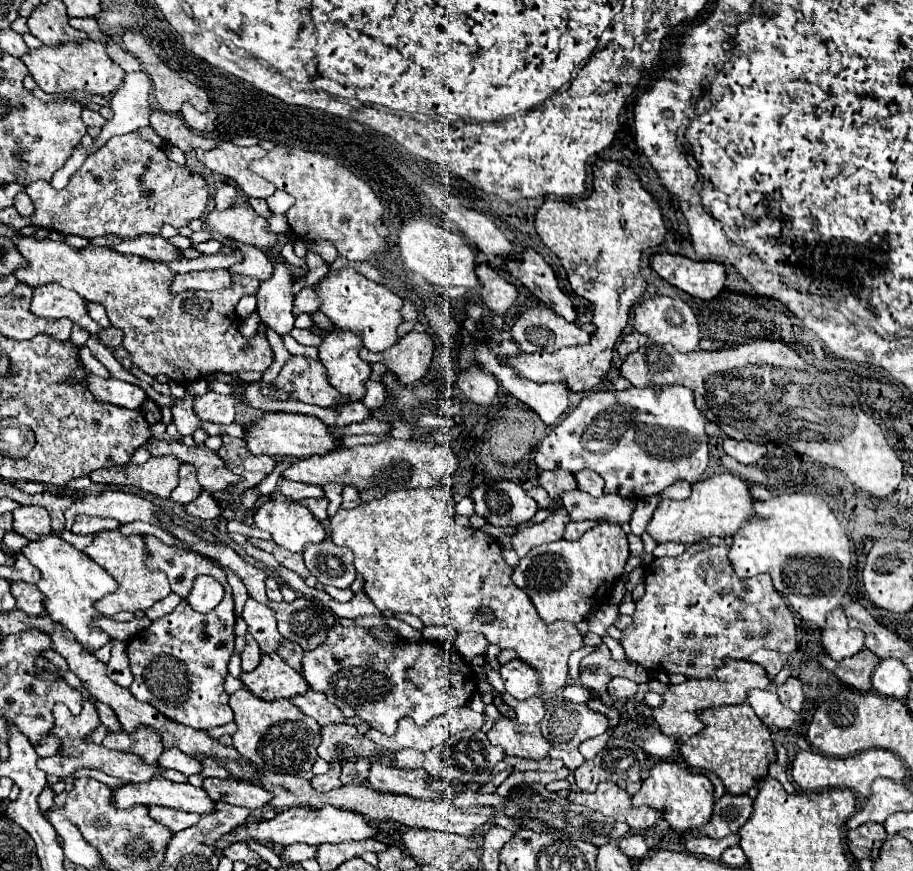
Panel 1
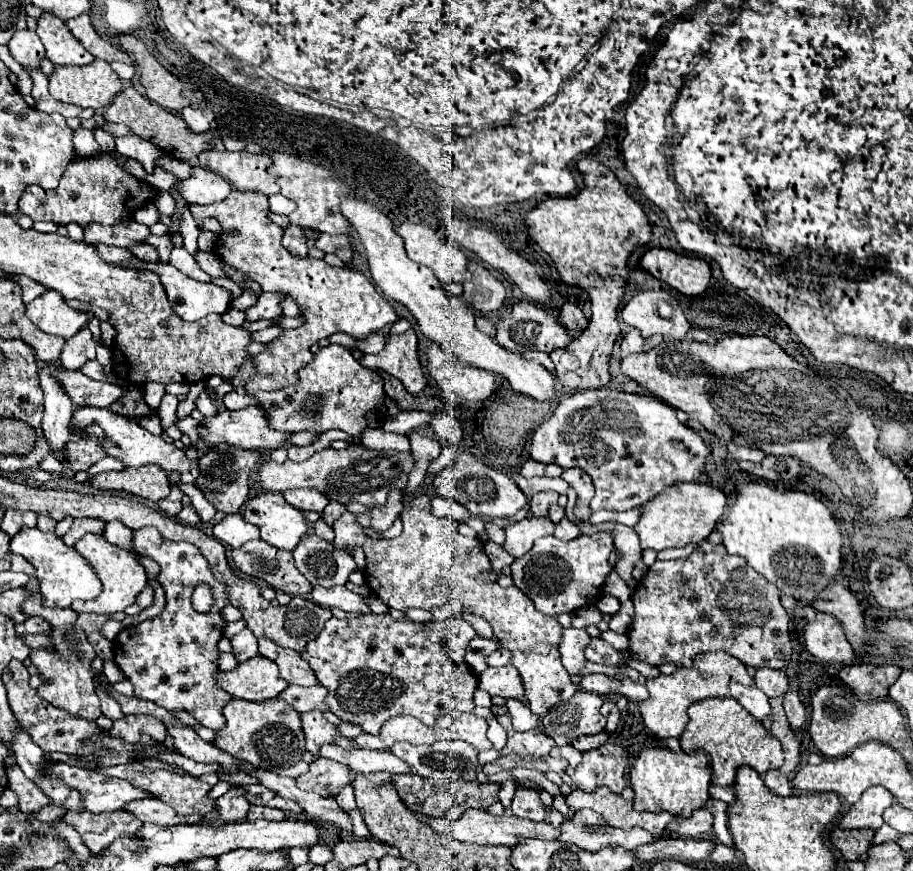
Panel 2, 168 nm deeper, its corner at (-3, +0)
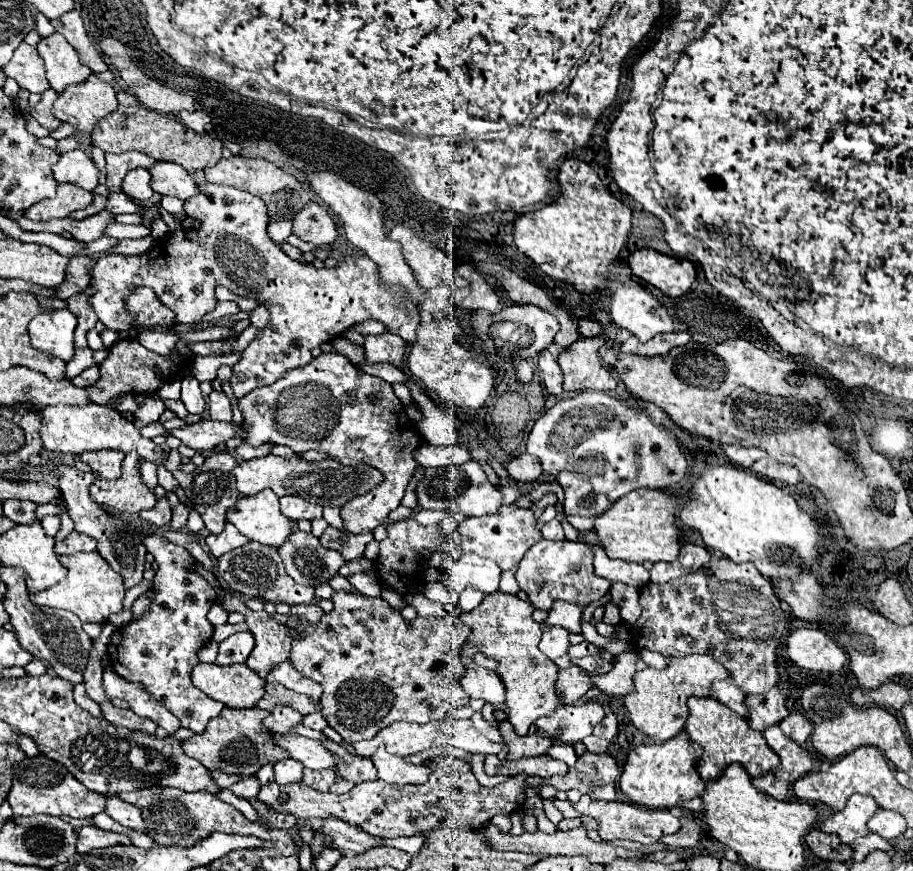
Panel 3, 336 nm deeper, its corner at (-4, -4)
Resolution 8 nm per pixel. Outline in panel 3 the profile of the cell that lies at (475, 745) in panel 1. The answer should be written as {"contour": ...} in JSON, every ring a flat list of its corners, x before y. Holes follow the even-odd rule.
{"contour":[[383,747,371,757,371,761,377,767,379,779,387,783,425,783,431,775,431,767,427,763,409,763,401,755,393,755,385,751]]}

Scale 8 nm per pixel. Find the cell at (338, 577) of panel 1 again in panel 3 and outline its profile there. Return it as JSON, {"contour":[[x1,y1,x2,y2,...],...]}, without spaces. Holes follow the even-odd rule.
{"contour":[[295,531,283,547,279,547,287,575,295,579,295,583,317,587,321,583,329,583,335,575,339,575,339,567,345,565,345,559,339,551,327,549,313,533]]}

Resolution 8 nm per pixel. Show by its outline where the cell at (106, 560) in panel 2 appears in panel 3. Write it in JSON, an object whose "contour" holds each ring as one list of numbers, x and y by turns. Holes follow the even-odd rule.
{"contour":[[79,551,75,555,61,555,59,559,69,569,69,575,61,583,35,593,31,597,33,603,71,611,81,619,81,623,103,623,111,613,123,611,123,599,127,593,125,581,117,571,113,571,107,565,107,561,97,551,91,553]]}

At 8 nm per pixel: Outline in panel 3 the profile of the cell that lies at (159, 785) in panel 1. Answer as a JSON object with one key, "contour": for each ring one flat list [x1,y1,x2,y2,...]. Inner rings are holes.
{"contour":[[39,755,35,759,25,757,15,767,15,771,13,771,13,787,11,787,9,795,7,795,7,801,13,807,13,813,23,815,23,817,47,813,47,815,57,815,57,817,59,815,69,815,69,817,87,819,87,817,93,817,97,813,105,811,107,797,109,795,89,791,61,763,55,763,55,761,47,759,45,755]]}

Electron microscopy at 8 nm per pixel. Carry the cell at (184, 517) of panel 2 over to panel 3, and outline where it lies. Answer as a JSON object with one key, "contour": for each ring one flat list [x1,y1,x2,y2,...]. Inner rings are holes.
{"contour":[[167,493,169,495,169,503,173,507,173,519,171,519,171,527,173,529,183,529,187,525,187,507,179,501,179,497,175,493]]}

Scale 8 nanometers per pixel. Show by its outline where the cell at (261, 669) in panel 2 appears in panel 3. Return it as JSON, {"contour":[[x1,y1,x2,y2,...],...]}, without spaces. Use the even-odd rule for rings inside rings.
{"contour":[[201,663,191,673,191,681,211,699,223,701,227,707,247,709,255,707,265,691,265,679,261,679,247,665,207,665]]}

